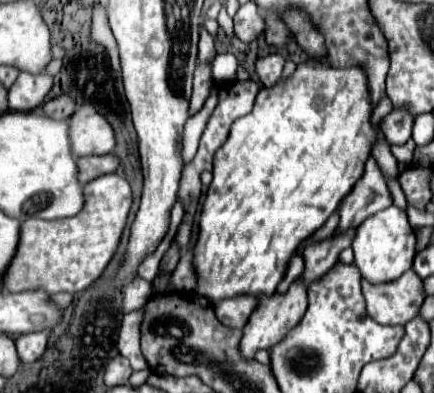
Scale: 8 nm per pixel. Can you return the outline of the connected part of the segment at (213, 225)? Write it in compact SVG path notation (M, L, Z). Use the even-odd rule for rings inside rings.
M304 62L297 66L294 76L279 81L273 87L261 87L254 110L242 118L238 118L230 130L230 136L226 144L216 152L214 156L214 180L210 184L210 190L206 192L206 200L202 204L200 212L200 224L198 224L198 240L192 250L192 266L196 274L196 286L194 292L200 294L202 298L208 298L212 304L220 302L224 298L234 298L234 296L272 296L280 280L284 278L284 272L288 268L290 258L296 254L296 248L300 246L302 240L310 238L318 228L324 226L324 222L330 218L330 214L338 208L340 200L352 190L356 180L364 172L366 158L370 156L370 148L376 142L376 130L370 124L370 96L368 96L368 86L366 86L366 74L358 68L330 68L326 64L319 62Z

